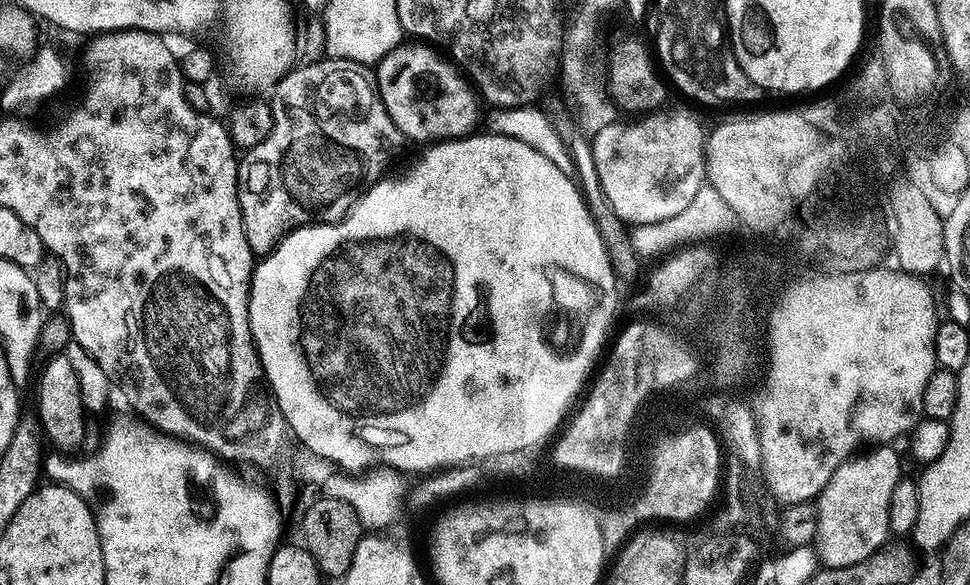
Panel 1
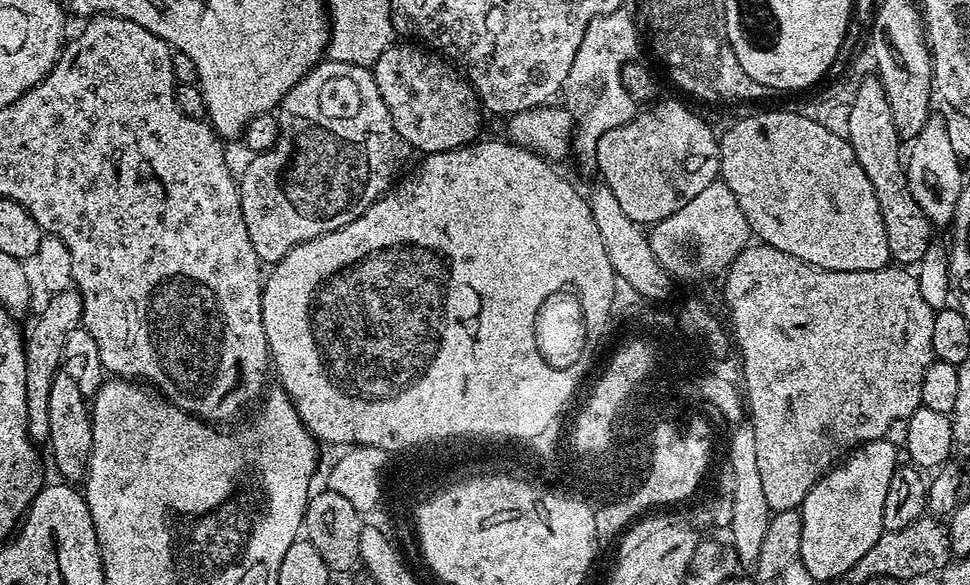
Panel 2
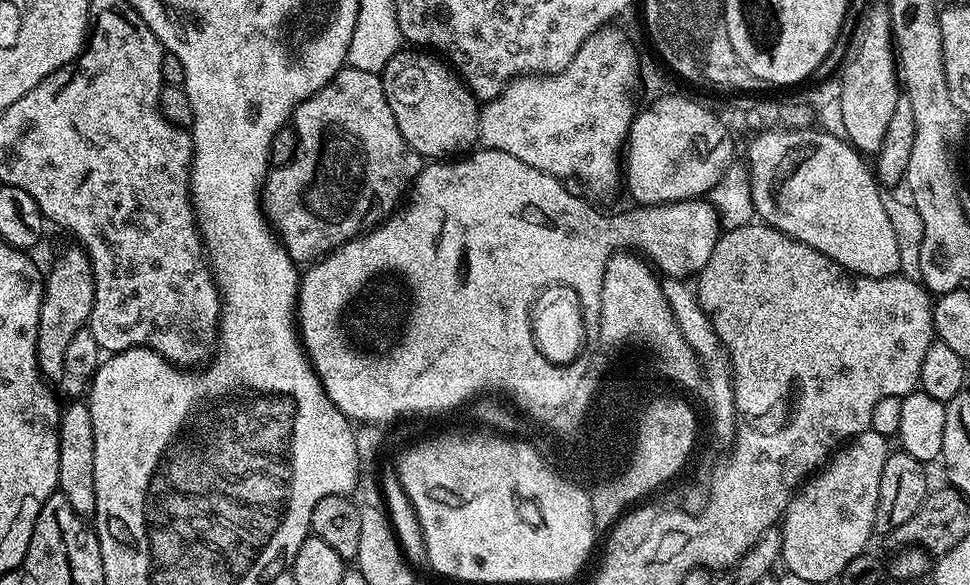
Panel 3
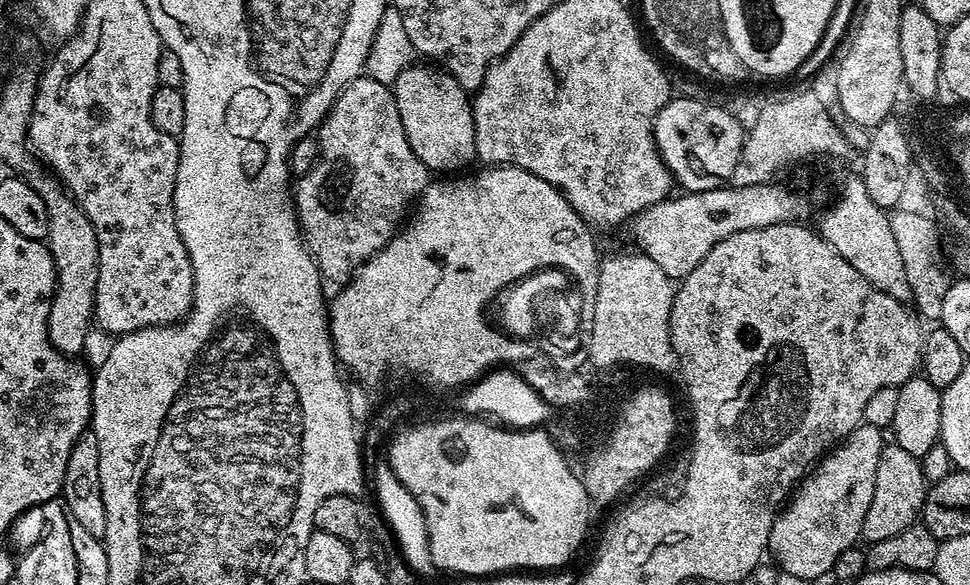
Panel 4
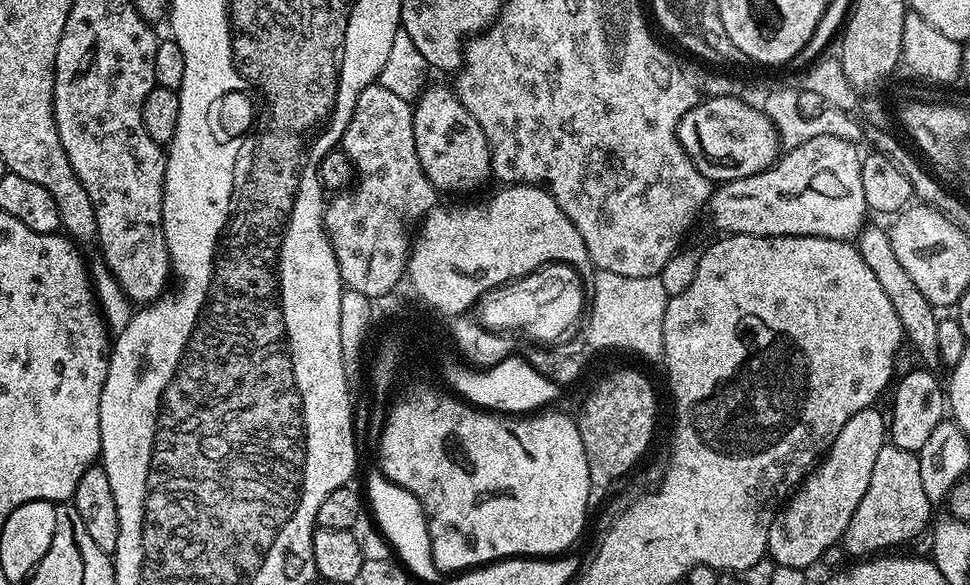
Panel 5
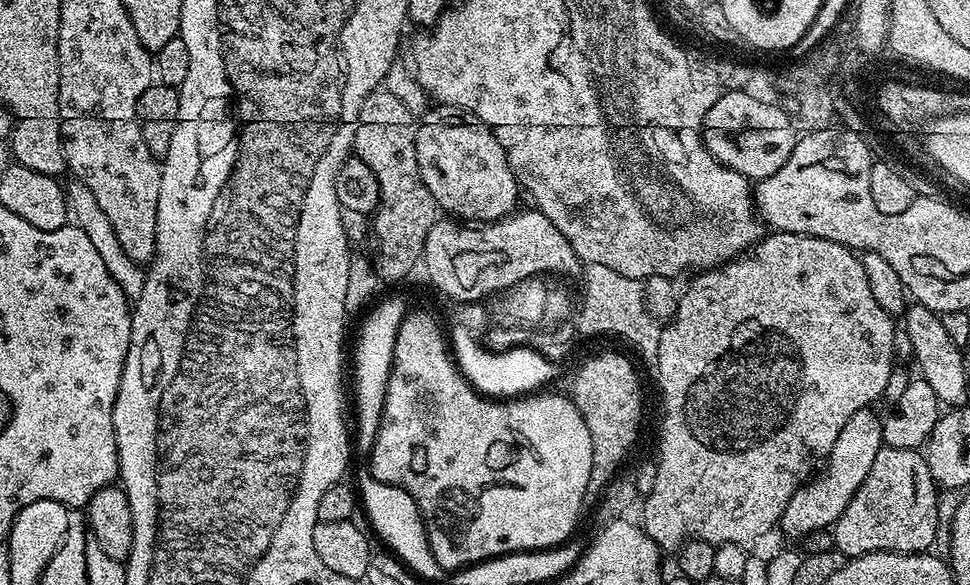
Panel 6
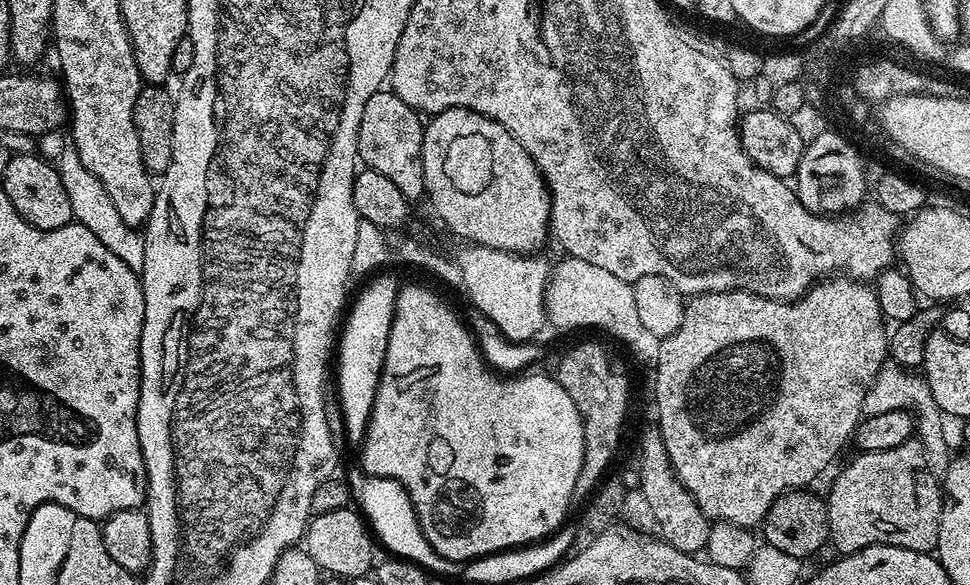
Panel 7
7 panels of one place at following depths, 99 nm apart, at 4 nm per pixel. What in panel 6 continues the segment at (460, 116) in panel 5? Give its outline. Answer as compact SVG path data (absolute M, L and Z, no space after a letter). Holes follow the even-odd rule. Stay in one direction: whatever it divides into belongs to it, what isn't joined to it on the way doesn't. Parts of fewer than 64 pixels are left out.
M467 119L431 120L417 127L416 149L422 182L426 182L437 209L460 222L502 220L517 211L516 199L522 196L522 189L506 158L506 150L491 128Z

